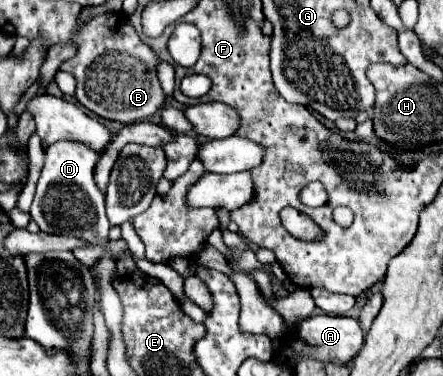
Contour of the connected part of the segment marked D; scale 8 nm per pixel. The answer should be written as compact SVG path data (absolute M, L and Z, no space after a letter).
M55 142L45 150L45 166L41 170L37 192L31 204L31 218L47 234L69 234L95 246L107 244L109 220L105 216L105 198L93 180L93 168L99 154L79 142Z

